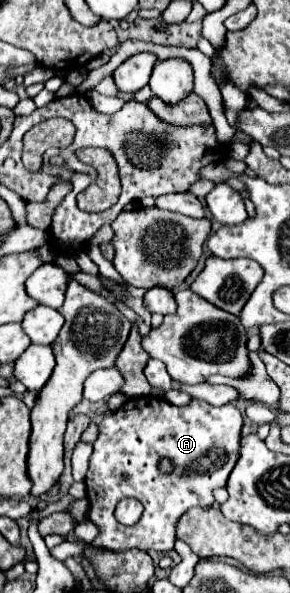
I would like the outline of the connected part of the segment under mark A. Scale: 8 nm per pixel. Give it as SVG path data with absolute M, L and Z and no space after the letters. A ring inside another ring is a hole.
M155 396L125 400L125 404L117 412L105 416L99 422L99 438L93 444L93 456L85 476L87 500L89 500L87 518L99 528L99 534L91 542L91 546L111 552L139 548L145 552L155 550L161 554L169 554L175 544L175 524L179 516L183 516L183 512L187 512L193 506L211 506L215 502L213 490L227 484L227 478L239 458L241 426L243 426L243 416L233 404L215 408L205 400L193 398L185 406L173 406L167 400ZM163 458L173 462L175 466L173 472L169 474L159 472L159 462ZM123 498L137 498L143 504L143 516L133 526L123 526L121 522L115 520L113 514L115 506Z

